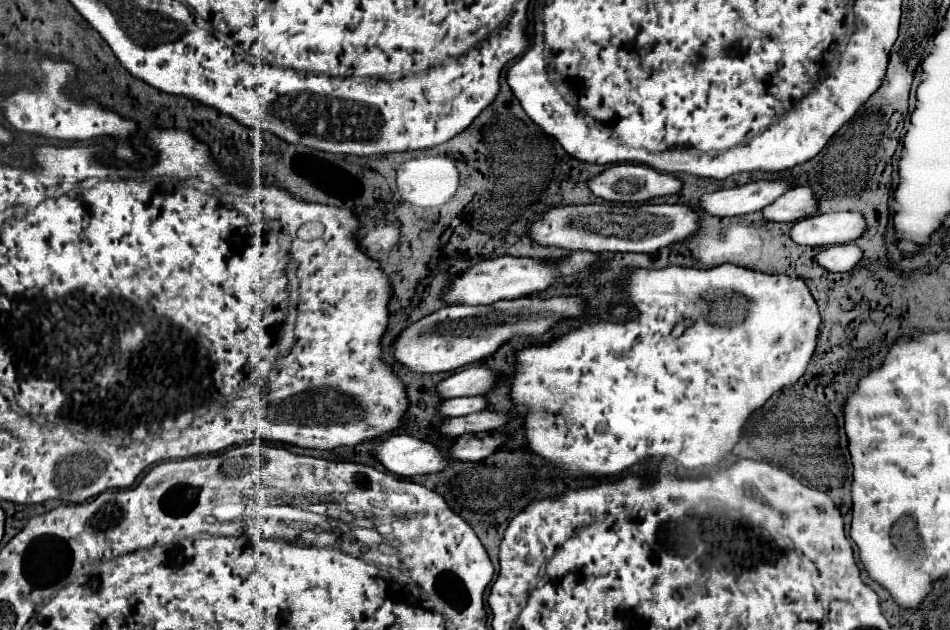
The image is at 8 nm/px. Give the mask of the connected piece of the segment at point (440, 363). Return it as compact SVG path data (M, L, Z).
M521 297L479 307L449 305L403 329L403 333L399 333L393 341L393 357L413 373L453 371L489 357L513 335L539 337L557 319L581 317L585 309L587 305L581 297L553 297L547 301Z

